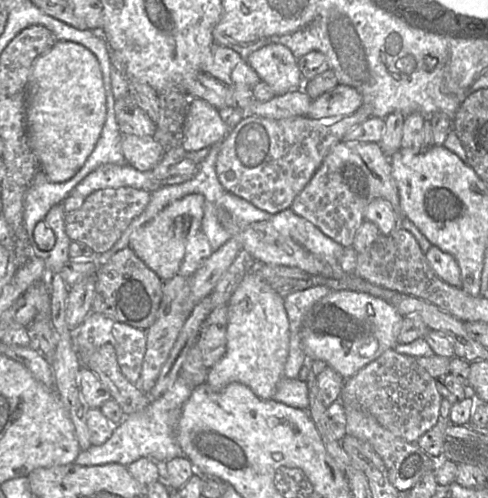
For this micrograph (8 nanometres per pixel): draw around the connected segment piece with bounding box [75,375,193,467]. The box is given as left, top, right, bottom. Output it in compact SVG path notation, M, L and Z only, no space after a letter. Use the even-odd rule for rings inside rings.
M178 375L170 389L162 397L152 400L145 409L126 416L118 425L114 425L113 434L104 444L91 445L87 450L81 451L75 463L80 466L118 463L127 467L142 457L151 458L158 463L184 456L185 454L176 439L176 426L182 407L192 390L192 385Z

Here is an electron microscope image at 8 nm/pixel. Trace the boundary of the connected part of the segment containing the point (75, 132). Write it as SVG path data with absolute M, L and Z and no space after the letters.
M57 41L52 48L36 59L27 85L29 145L39 161L40 171L50 181L68 181L80 170L101 135L106 113L106 94L101 68L89 49L71 41Z

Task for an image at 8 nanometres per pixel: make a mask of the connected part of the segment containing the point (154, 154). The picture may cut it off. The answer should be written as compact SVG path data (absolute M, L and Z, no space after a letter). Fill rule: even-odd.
M123 134L121 149L126 163L142 172L152 171L166 152L153 137L129 134Z

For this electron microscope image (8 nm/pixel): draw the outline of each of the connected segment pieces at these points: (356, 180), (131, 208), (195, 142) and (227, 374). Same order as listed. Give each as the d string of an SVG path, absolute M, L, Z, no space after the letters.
M340 141L324 158L290 208L344 248L351 248L357 230L365 221L365 209L376 198L386 200L398 220L401 219L403 214L397 184L392 176L389 158L380 145Z
M131 187L98 190L88 197L82 207L65 217L65 231L72 242L89 246L97 255L107 252L119 240L129 224L148 205L151 192Z
M191 99L184 122L184 150L193 152L217 146L229 131L213 105L204 99Z
M253 270L249 271L231 294L228 305L226 352L206 376L206 384L220 390L230 383L241 383L262 400L271 400L276 385L284 377L288 357L290 328L282 298Z

